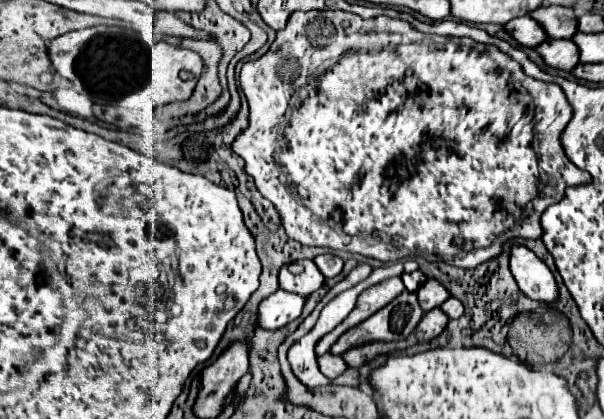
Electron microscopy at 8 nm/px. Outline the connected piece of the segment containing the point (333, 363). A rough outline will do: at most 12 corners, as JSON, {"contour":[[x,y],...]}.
{"contour":[[334,354],[318,356],[320,372],[334,380],[348,366]]}

